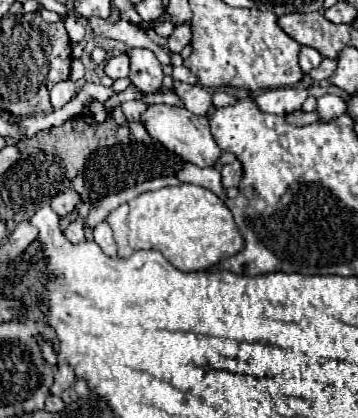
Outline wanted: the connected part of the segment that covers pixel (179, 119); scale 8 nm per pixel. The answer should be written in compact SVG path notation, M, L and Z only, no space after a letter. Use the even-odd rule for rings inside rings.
M155 104L155 106L149 106L149 110L143 114L143 118L145 118L145 128L153 136L153 140L163 144L167 150L183 156L187 162L201 166L201 168L217 164L217 160L221 156L221 148L215 144L215 138L209 132L207 116L197 116L179 106Z

